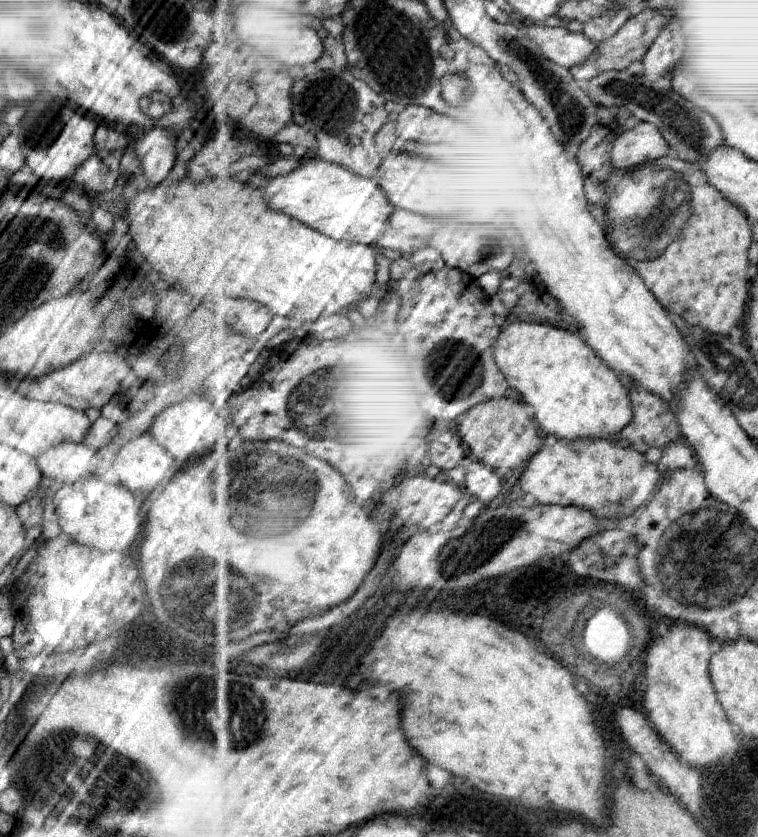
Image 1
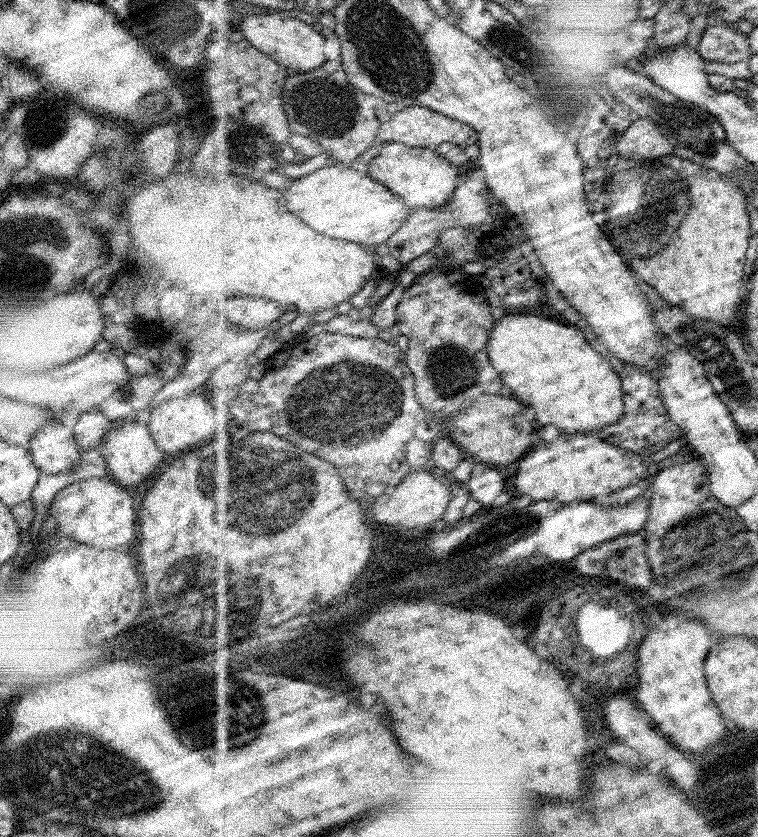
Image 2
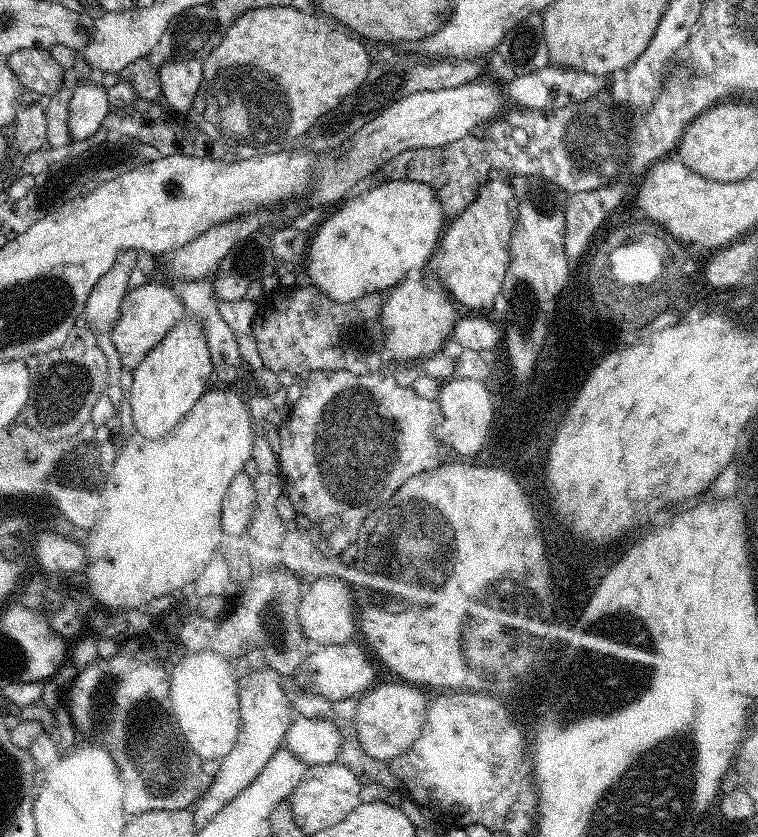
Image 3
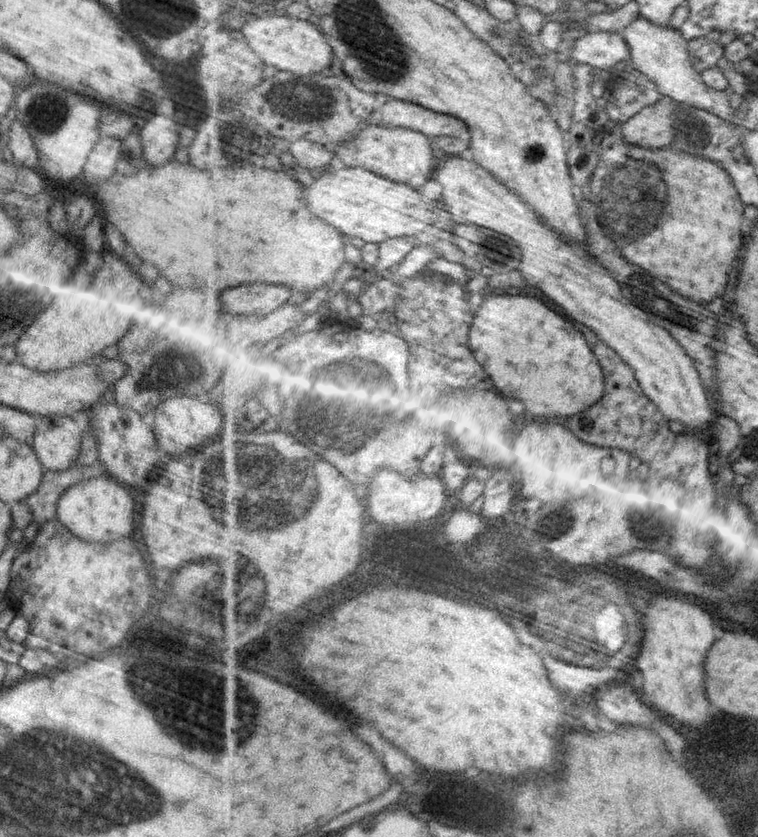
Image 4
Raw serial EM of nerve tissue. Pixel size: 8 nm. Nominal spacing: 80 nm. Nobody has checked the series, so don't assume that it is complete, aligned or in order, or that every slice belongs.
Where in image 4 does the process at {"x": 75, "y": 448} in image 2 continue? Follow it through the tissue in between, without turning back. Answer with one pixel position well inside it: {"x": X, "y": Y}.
{"x": 58, "y": 440}

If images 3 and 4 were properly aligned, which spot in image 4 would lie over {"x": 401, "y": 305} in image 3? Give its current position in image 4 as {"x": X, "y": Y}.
{"x": 485, "y": 407}

